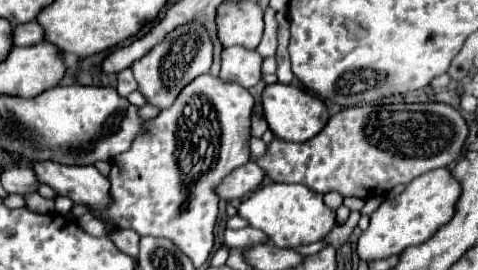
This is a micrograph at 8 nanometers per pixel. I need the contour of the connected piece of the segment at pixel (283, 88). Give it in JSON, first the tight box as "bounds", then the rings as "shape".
{"bounds":[262,82,330,142],"shape":[[[280,82],[264,88],[264,92],[262,92],[262,112],[264,112],[264,118],[270,126],[270,130],[274,132],[274,136],[282,138],[286,142],[304,142],[304,140],[314,138],[326,126],[326,122],[330,118],[328,108],[320,98],[316,98],[316,96],[312,96],[312,94],[292,86],[292,84],[286,86],[286,84],[280,84]]]}

